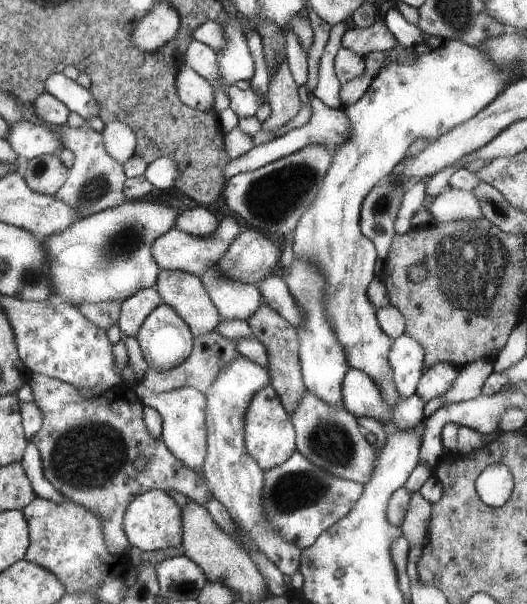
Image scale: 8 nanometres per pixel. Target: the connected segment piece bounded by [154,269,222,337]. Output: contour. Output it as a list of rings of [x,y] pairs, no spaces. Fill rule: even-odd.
[[[161,269],[157,284],[154,287],[158,294],[161,294],[163,302],[174,307],[174,310],[189,323],[190,330],[193,331],[195,337],[216,330],[216,326],[222,321],[217,305],[210,298],[205,283],[198,275],[181,270]]]

